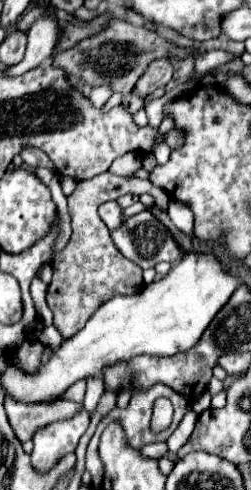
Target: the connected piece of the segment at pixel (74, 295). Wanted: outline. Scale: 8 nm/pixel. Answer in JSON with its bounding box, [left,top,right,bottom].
[48,172,170,338]

